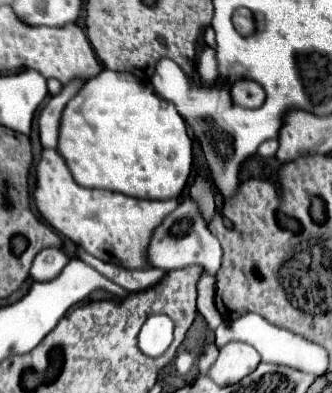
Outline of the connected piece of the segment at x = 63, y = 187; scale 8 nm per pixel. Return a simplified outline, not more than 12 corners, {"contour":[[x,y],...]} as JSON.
{"contour":[[43,151],[35,207],[107,263],[151,269],[149,239],[179,205],[79,187]]}

